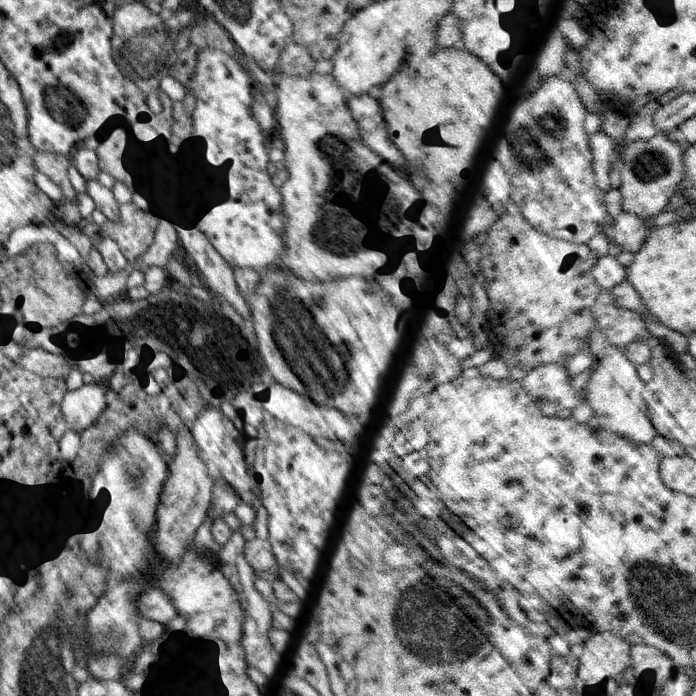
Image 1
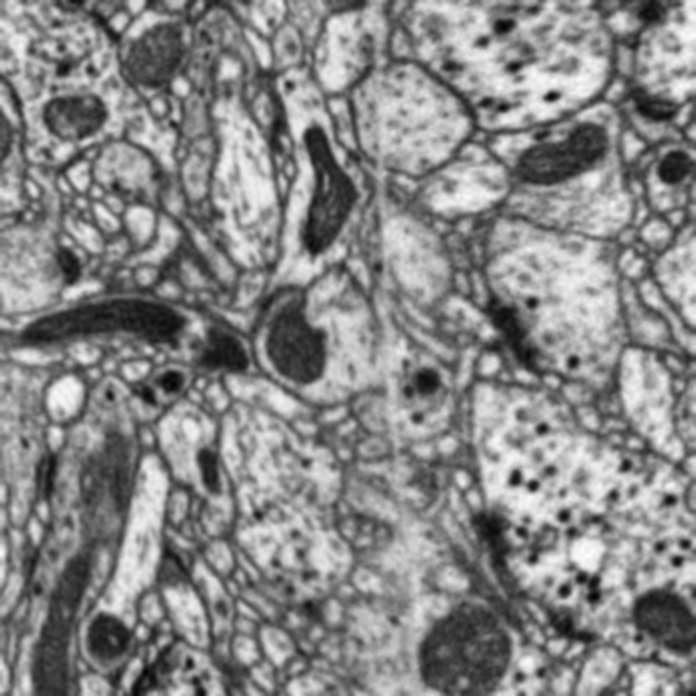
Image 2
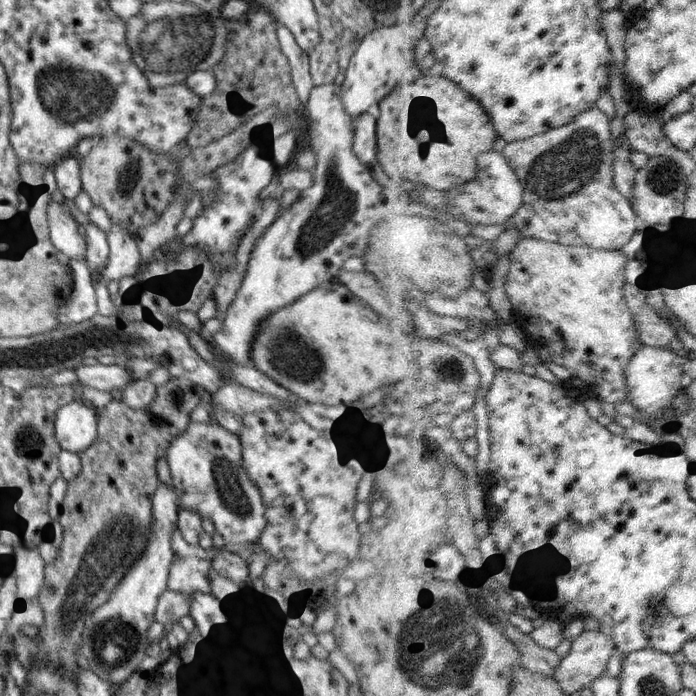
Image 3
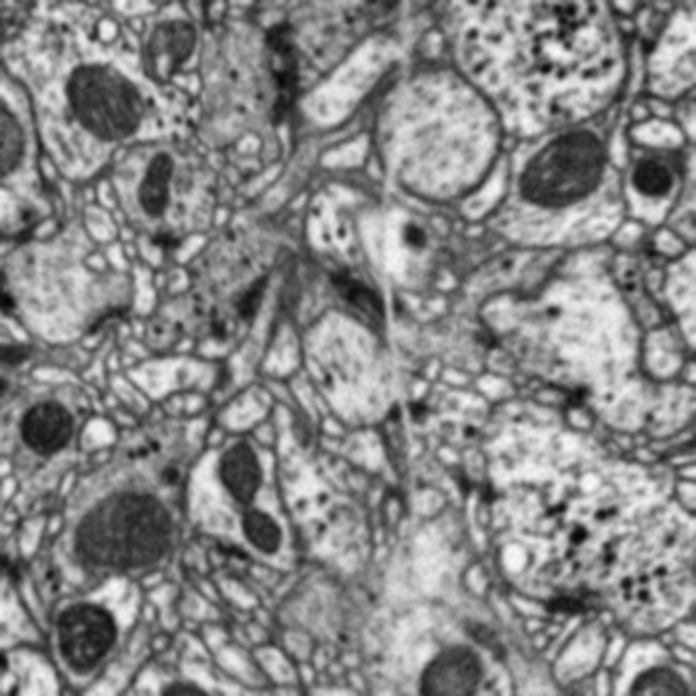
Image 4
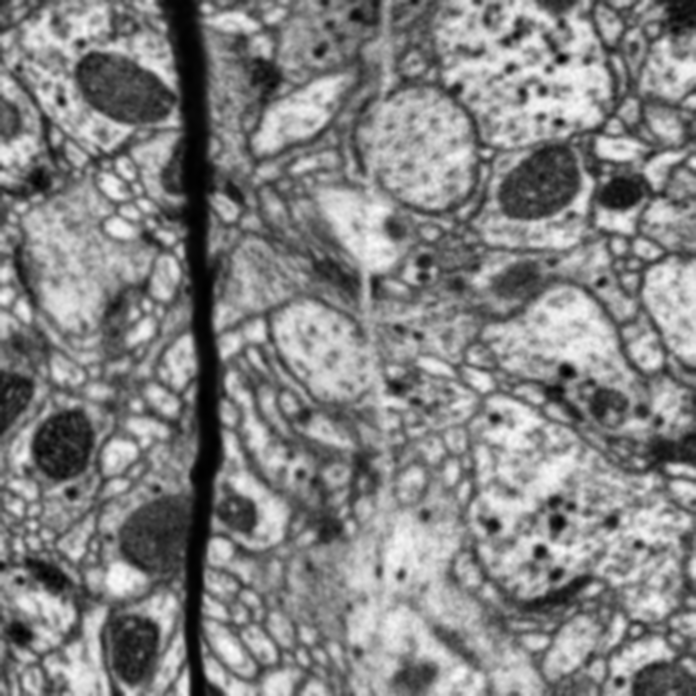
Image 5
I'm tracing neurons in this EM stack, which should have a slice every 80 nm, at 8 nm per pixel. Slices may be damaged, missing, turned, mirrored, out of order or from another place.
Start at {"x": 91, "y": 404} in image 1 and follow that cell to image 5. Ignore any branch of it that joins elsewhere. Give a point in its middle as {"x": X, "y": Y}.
{"x": 119, "y": 455}

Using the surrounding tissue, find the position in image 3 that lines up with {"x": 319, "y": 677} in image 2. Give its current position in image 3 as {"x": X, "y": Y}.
{"x": 316, "y": 666}

